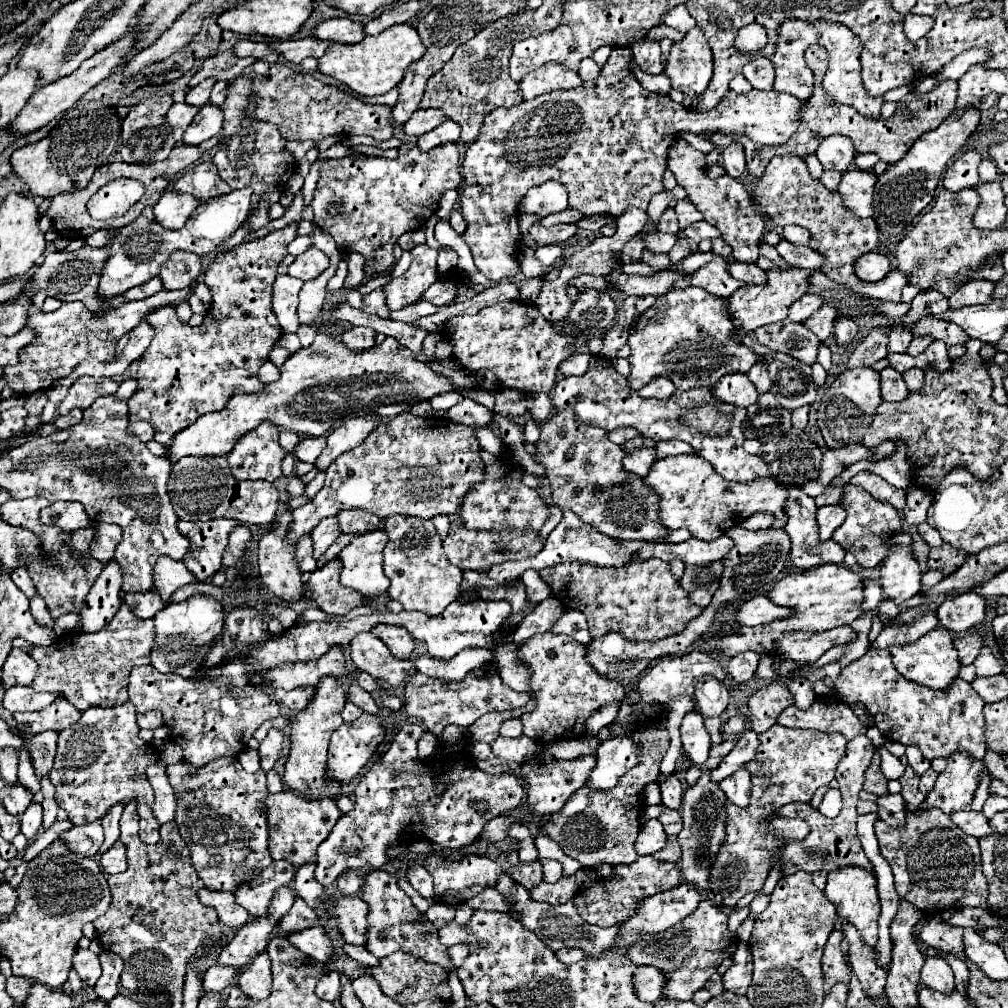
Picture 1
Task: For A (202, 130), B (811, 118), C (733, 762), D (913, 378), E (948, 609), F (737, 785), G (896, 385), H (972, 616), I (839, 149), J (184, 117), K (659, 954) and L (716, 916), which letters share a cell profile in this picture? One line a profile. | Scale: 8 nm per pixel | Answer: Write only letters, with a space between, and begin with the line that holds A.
A
B
C
D
E H
F
G
I
J
K L

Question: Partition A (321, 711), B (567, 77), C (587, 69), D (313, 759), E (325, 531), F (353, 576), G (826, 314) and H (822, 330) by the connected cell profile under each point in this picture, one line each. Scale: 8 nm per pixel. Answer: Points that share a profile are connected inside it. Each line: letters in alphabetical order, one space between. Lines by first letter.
A D
B
C
E
F
G H

